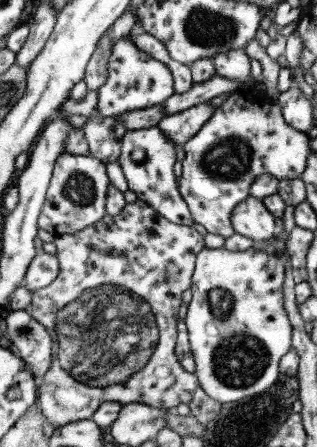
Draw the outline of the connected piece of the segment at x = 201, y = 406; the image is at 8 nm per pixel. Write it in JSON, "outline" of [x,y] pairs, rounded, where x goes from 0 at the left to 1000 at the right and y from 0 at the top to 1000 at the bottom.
{"outline":[[[429,445],[423,452],[401,454],[366,481],[328,479],[303,499],[256,512],[233,521],[202,521],[174,528],[164,539],[177,550],[174,573],[183,586],[180,617],[142,642],[120,651],[98,653],[95,680],[85,689],[95,709],[104,709],[145,740],[167,752],[180,767],[183,808],[158,812],[158,826],[136,834],[132,843],[117,848],[117,895],[126,908],[129,926],[142,940],[167,951],[170,957],[208,951],[211,946],[278,940],[287,928],[309,915],[312,904],[328,897],[369,897],[375,904],[407,904],[410,899],[442,899],[486,911],[549,917],[565,902],[580,902],[596,911],[596,928],[612,931],[640,953],[662,946],[688,919],[697,902],[656,888],[631,866],[621,843],[606,834],[580,830],[580,823],[558,805],[549,776],[558,756],[558,718],[555,707],[562,687],[568,687],[568,660],[587,651],[603,635],[603,615],[612,602],[615,575],[625,562],[644,550],[644,535],[606,510],[606,506],[555,501],[524,494],[486,465],[461,452]]]}

